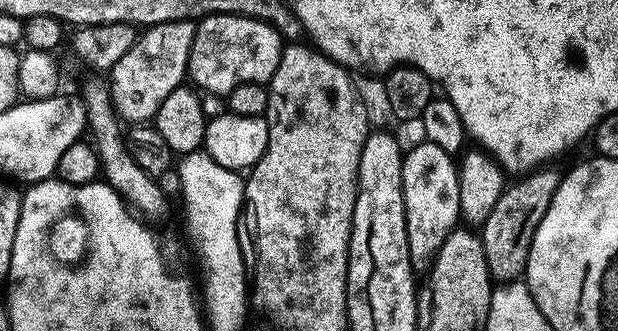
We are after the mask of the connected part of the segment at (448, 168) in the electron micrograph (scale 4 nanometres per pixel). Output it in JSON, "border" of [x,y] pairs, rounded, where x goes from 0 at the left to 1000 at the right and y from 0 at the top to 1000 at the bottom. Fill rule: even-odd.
{"border":[[[680,423],[680,438],[660,447],[652,465],[652,610],[655,613],[655,698],[662,734],[665,807],[684,819],[702,789],[714,734],[744,677],[743,514],[739,486],[704,429]]]}

